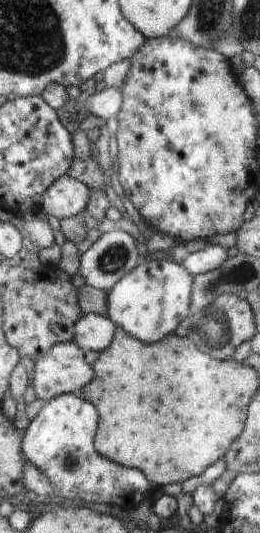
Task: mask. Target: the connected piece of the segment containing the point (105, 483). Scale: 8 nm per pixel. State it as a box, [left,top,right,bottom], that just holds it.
[23,393,151,511]

